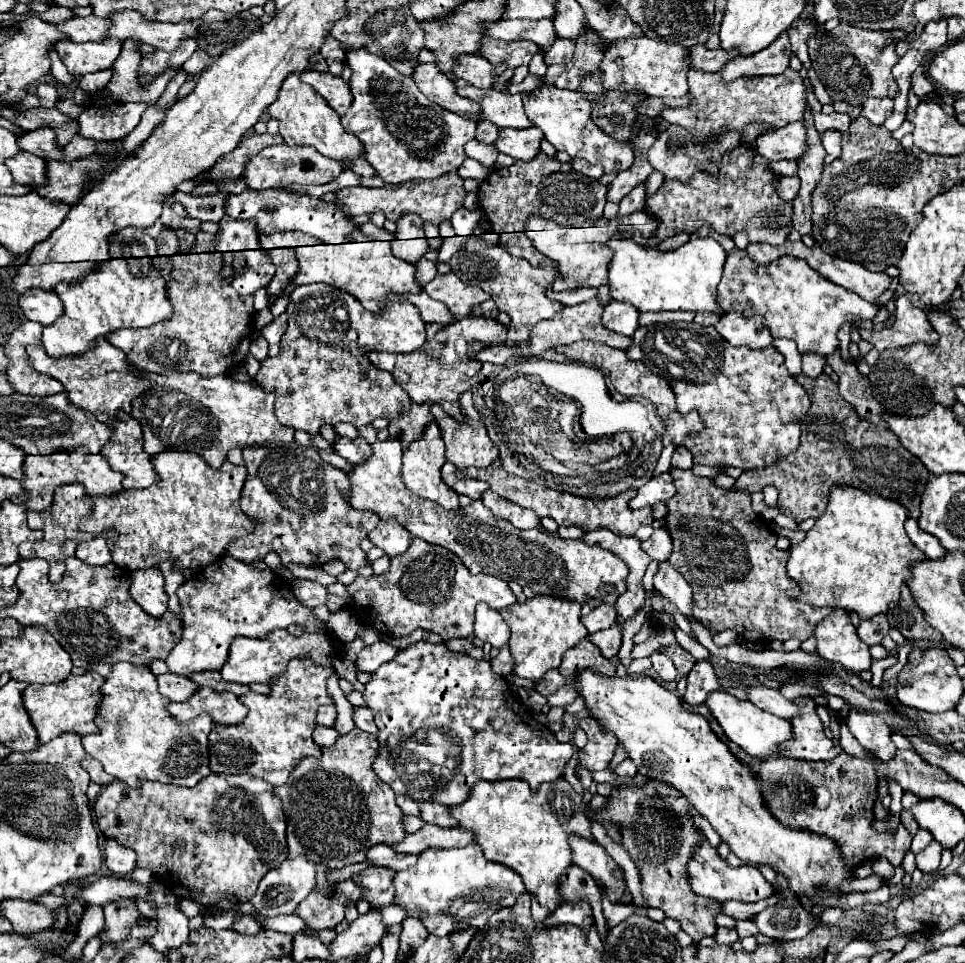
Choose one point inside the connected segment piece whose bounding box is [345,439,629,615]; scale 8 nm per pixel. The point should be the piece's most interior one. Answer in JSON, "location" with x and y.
{"location":[550,565]}

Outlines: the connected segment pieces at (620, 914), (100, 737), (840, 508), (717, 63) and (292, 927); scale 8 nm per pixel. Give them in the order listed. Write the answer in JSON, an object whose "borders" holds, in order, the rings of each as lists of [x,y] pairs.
{"borders":[[[[603,893],[603,917],[605,917],[609,929],[619,925],[623,919],[627,919],[633,913],[637,913],[635,905],[615,905],[615,903],[607,901],[607,895]]],[[[115,663],[101,685],[99,713],[95,725],[99,733],[81,737],[83,749],[101,761],[103,769],[115,779],[137,787],[143,781],[183,785],[183,775],[209,775],[207,737],[213,729],[211,717],[201,713],[195,721],[179,723],[165,709],[169,699],[159,693],[157,679],[145,665]]],[[[849,485],[835,487],[827,509],[805,533],[805,539],[789,547],[787,575],[801,589],[799,601],[855,611],[859,619],[885,613],[891,603],[899,601],[899,589],[911,577],[911,565],[925,557],[903,529],[907,517],[907,509],[899,501]]],[[[693,45],[691,49],[693,69],[699,71],[719,71],[727,61],[737,57],[735,53],[727,53],[727,49],[705,49],[705,45]]],[[[279,915],[279,917],[273,917],[273,919],[263,919],[263,917],[257,917],[265,929],[275,929],[275,931],[283,931],[283,933],[299,933],[303,931],[307,925],[305,921],[301,921],[297,915]]]]}

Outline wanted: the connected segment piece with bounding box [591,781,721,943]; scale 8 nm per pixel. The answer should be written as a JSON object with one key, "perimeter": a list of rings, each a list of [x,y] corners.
{"perimeter":[[[647,781],[645,787],[625,785],[615,789],[609,805],[605,807],[607,817],[603,817],[603,811],[595,817],[593,809],[591,817],[599,823],[605,819],[619,823],[621,843],[641,873],[641,891],[645,901],[649,907],[661,909],[665,917],[679,921],[681,929],[691,935],[693,943],[699,943],[701,937],[715,935],[715,915],[721,913],[721,909],[717,901],[699,897],[689,889],[687,857],[691,857],[693,849],[697,847],[701,831],[687,817],[687,805],[689,799],[683,797],[677,789],[659,781]]]}

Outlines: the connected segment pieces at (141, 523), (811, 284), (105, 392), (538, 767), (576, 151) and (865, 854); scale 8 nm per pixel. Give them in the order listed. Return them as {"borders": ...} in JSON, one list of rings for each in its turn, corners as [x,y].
{"borders":[[[[163,451],[151,457],[153,469],[159,481],[147,489],[123,489],[119,495],[87,495],[83,497],[91,503],[91,517],[83,521],[83,529],[91,533],[105,533],[109,553],[113,563],[121,569],[137,571],[157,567],[161,561],[177,559],[183,569],[203,569],[209,563],[223,557],[227,545],[235,537],[245,537],[253,531],[255,523],[241,511],[239,497],[243,483],[247,479],[247,469],[225,461],[219,469],[211,469],[199,455],[189,451]]],[[[745,249],[727,253],[723,277],[719,283],[719,305],[723,311],[739,311],[745,315],[763,315],[773,337],[793,339],[801,353],[829,355],[839,347],[837,329],[845,321],[865,321],[877,315],[877,305],[859,299],[859,295],[839,287],[819,275],[807,261],[783,255],[771,263],[755,265]]],[[[105,339],[99,341],[99,349],[91,349],[91,353],[83,353],[83,357],[63,357],[63,361],[59,361],[57,357],[47,357],[41,345],[29,345],[27,355],[33,369],[47,373],[63,383],[67,399],[75,407],[81,407],[91,413],[99,413],[99,421],[109,427],[115,425],[117,411],[129,413],[131,401],[151,387],[149,381],[133,373],[133,367],[127,363],[127,357]]],[[[419,641],[399,649],[393,661],[381,665],[369,683],[365,683],[363,699],[373,711],[379,729],[379,749],[373,763],[375,773],[397,795],[405,795],[413,801],[457,805],[467,799],[477,779],[523,779],[531,789],[537,789],[545,781],[551,783],[563,777],[565,765],[575,753],[571,743],[559,743],[547,725],[535,721],[527,709],[517,703],[509,691],[509,683],[491,669],[489,661],[477,661],[465,653],[449,651],[443,643],[433,645]]],[[[545,83],[525,95],[523,107],[531,123],[545,133],[545,139],[557,151],[565,151],[573,159],[575,157],[587,159],[591,165],[603,165],[605,173],[619,173],[621,169],[631,167],[633,163],[631,145],[627,145],[627,141],[611,139],[591,121],[591,101],[581,91],[565,91]]],[[[841,751],[831,761],[797,761],[797,759],[771,759],[763,761],[755,779],[763,793],[765,805],[789,829],[807,829],[831,837],[839,847],[849,869],[855,869],[863,861],[885,857],[893,867],[899,867],[905,851],[911,847],[909,831],[899,825],[895,835],[877,833],[873,829],[874,803],[877,799],[877,777],[873,765]]]]}

